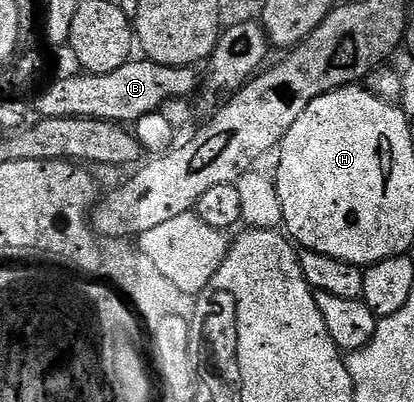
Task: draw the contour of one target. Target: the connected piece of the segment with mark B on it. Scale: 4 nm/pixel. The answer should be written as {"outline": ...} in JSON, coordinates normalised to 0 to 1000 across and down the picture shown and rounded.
{"outline":[[[357,144],[338,147],[287,164],[287,174],[268,174],[268,184],[193,184],[133,197],[130,209],[89,249],[97,286],[217,289],[232,299],[326,303],[345,294],[345,284],[389,271],[408,246],[464,241],[464,229],[476,219],[473,167],[415,169],[401,159],[377,159]]]}

